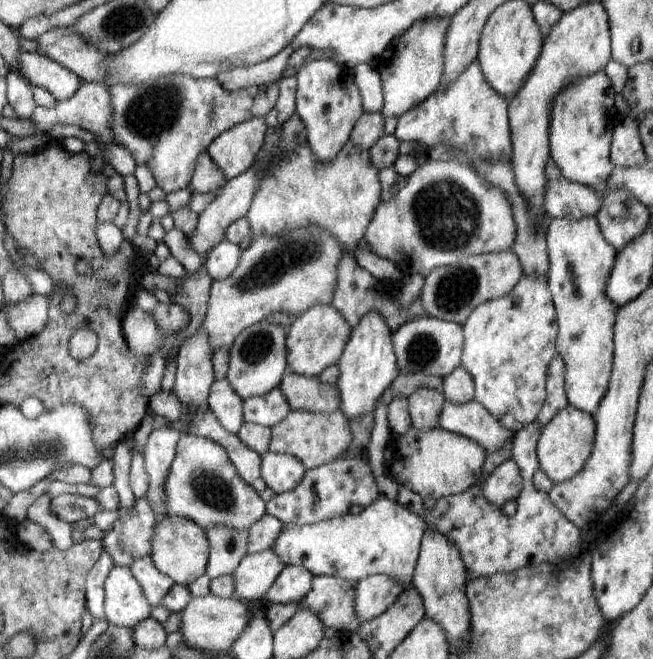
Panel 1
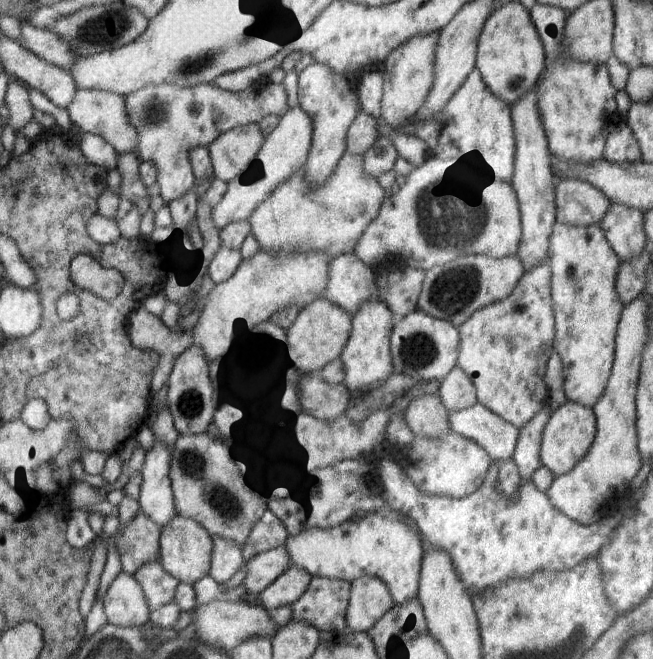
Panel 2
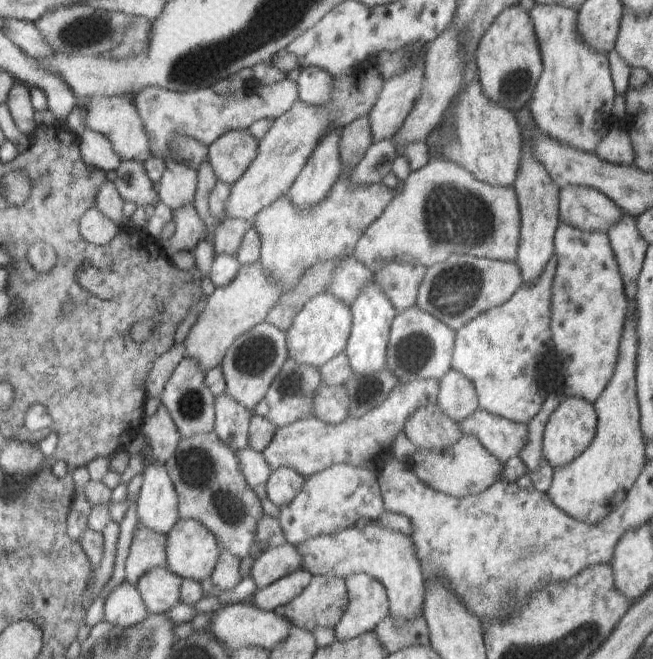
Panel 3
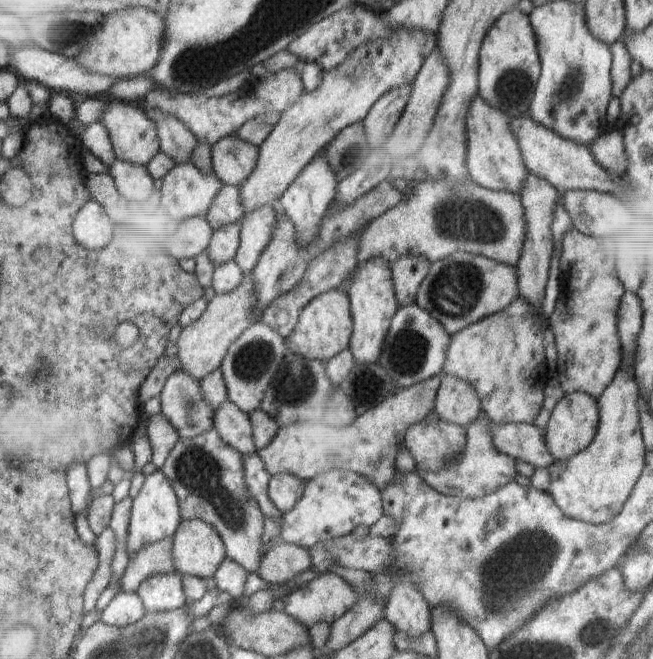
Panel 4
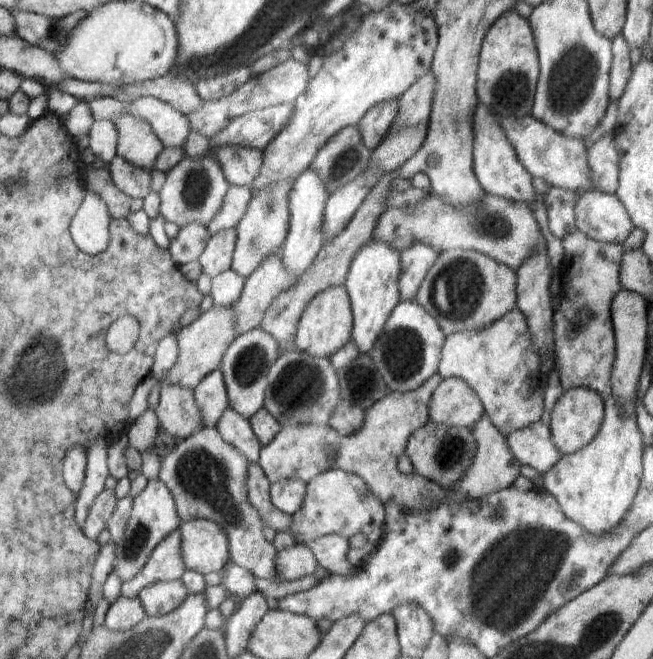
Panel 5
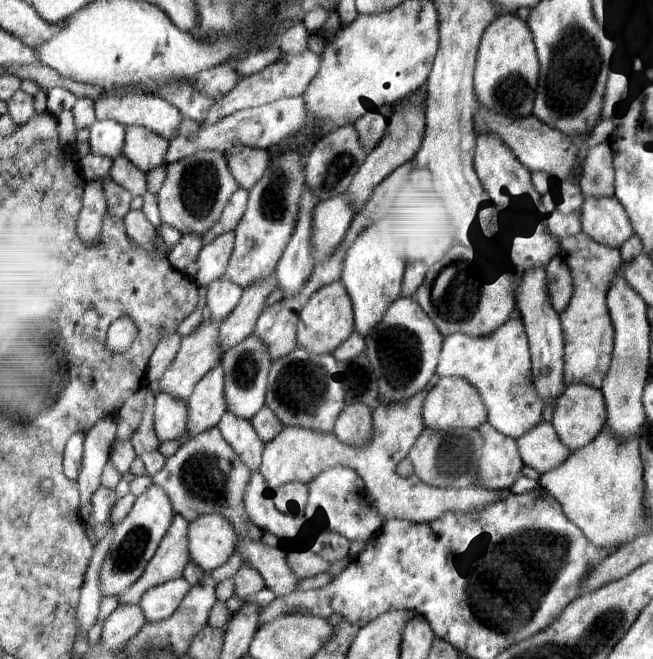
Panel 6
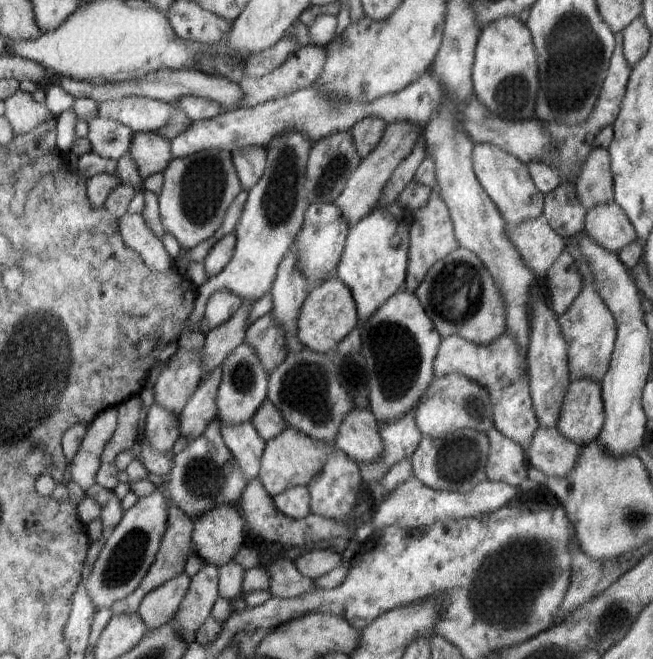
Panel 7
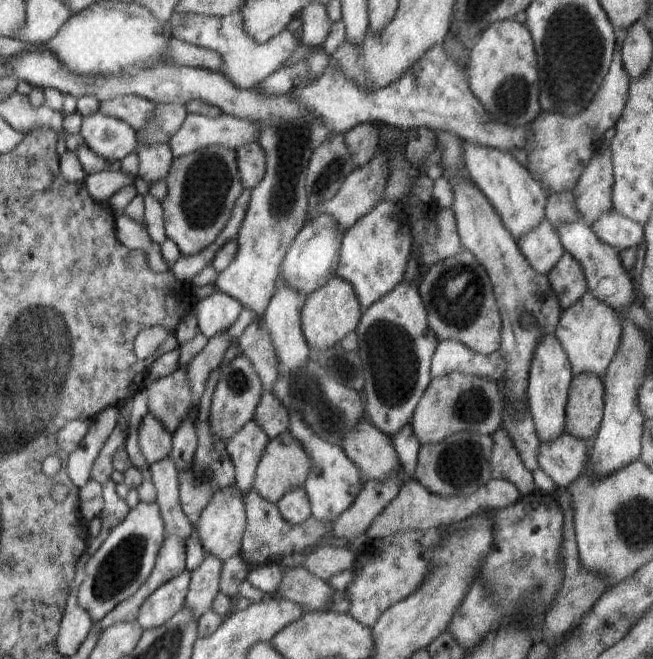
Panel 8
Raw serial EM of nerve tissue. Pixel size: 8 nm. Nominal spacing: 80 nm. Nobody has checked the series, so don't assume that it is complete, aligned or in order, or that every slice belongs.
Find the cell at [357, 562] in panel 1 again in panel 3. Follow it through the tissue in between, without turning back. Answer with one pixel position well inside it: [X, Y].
[385, 554]

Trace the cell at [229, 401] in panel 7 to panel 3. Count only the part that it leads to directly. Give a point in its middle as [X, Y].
[252, 363]

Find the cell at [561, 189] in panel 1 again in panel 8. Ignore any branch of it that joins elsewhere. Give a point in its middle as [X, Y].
[619, 233]

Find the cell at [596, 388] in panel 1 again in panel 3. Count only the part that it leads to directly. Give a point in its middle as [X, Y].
[590, 306]

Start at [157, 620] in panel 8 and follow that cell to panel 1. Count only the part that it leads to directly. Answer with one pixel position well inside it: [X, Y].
[156, 586]

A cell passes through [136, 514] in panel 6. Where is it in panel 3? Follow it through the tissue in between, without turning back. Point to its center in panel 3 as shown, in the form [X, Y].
[157, 508]

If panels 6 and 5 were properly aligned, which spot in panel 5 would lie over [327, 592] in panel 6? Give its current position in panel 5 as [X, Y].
[327, 592]

